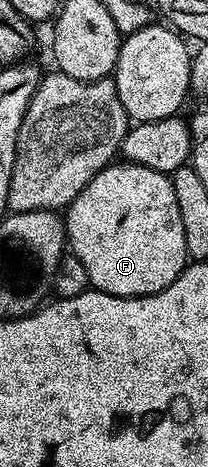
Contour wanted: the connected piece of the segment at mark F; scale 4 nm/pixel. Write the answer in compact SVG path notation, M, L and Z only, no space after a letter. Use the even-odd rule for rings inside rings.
M114 161L104 167L69 202L63 215L68 250L87 269L89 287L108 295L136 299L139 295L154 295L171 285L187 266L183 221L179 218L179 205L175 202L175 189L170 176L138 163Z

